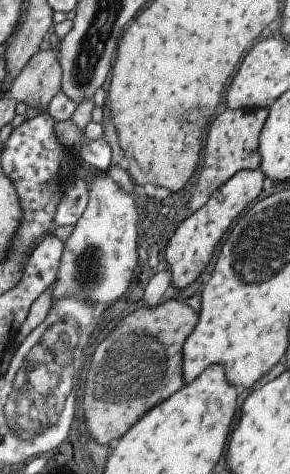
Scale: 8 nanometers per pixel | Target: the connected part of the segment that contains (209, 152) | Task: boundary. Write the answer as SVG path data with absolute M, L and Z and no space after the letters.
M223 107L216 121L210 123L203 142L202 167L196 177L194 191L189 197L188 209L191 213L200 209L208 201L210 194L237 171L258 169L260 156L257 152L257 137L266 119L267 110L264 108L231 110Z

